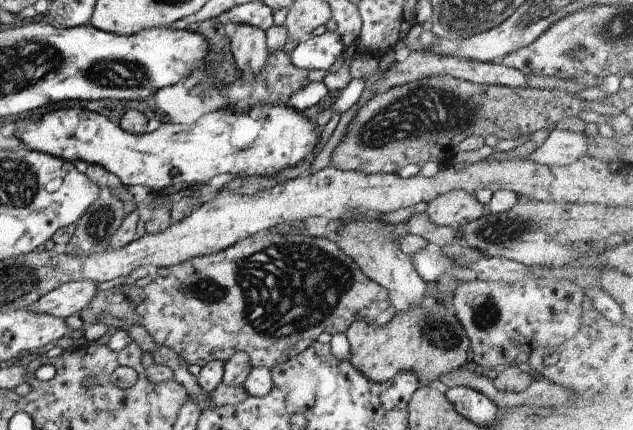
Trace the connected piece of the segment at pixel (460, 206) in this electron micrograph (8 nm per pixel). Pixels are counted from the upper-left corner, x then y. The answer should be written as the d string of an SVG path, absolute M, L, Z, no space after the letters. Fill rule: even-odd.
M454 190L428 202L425 213L434 227L450 226L459 229L483 217L486 206L474 195L464 190Z

